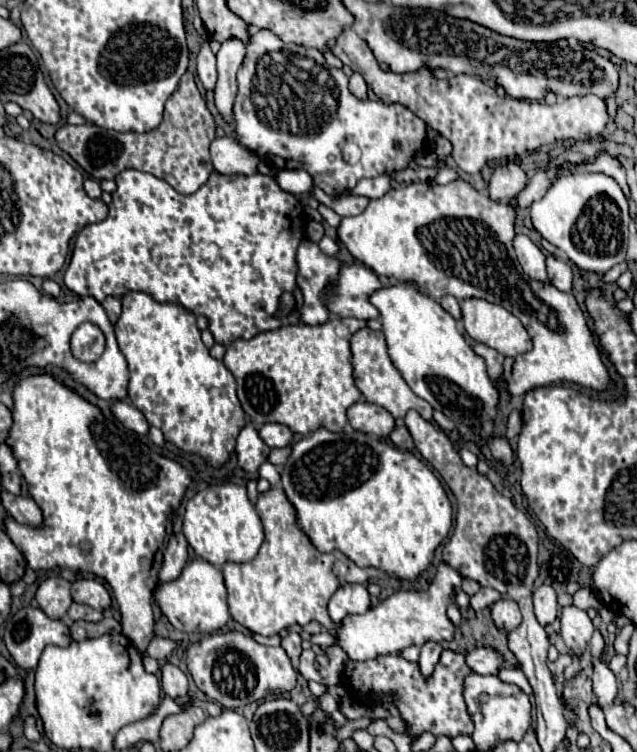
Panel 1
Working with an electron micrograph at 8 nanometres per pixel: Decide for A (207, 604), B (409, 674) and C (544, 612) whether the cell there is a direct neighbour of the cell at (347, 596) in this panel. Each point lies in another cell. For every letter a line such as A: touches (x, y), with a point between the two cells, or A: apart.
A: apart
B: apart
C: apart

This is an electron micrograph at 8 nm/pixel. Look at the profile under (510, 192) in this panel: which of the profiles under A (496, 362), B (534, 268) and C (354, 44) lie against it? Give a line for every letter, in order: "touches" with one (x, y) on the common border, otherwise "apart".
A: apart
B: apart
C: touches (502, 162)

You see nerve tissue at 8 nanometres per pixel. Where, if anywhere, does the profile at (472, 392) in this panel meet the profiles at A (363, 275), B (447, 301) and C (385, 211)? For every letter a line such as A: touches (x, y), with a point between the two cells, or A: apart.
A: touches (372, 303)
B: touches (447, 312)
C: touches (417, 289)

